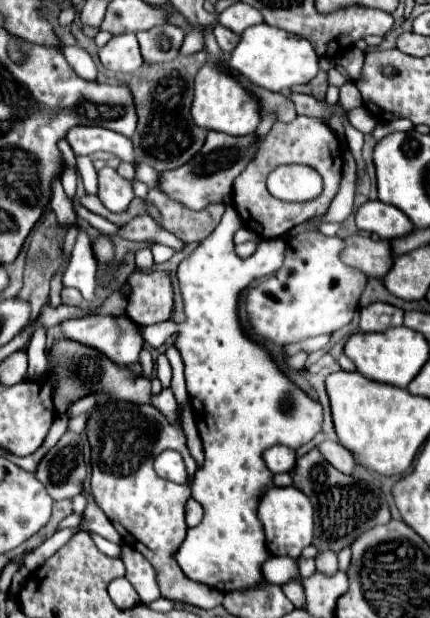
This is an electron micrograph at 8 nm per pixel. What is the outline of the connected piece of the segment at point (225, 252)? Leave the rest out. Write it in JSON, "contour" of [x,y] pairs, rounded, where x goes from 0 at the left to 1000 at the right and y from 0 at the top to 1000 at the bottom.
{"contour":[[[526,335],[526,345],[512,364],[419,426],[414,442],[409,442],[423,484],[428,484],[433,523],[414,526],[414,545],[405,558],[414,561],[428,581],[437,639],[442,639],[447,662],[456,672],[456,691],[474,720],[474,749],[460,756],[451,772],[437,775],[419,733],[381,730],[358,743],[358,759],[363,765],[372,765],[377,775],[442,785],[447,807],[465,811],[465,817],[474,820],[470,846],[451,856],[437,856],[433,872],[405,895],[409,911],[419,914],[433,934],[460,943],[474,943],[484,950],[512,953],[516,960],[572,953],[609,940],[605,917],[628,901],[619,892],[609,850],[595,837],[605,801],[614,791],[633,785],[633,765],[609,746],[609,730],[647,717],[693,727],[707,717],[716,717],[744,697],[744,688],[749,688],[744,652],[721,646],[702,629],[693,629],[679,617],[670,617],[670,610],[656,607],[647,591],[619,571],[619,565],[563,539],[563,529],[549,510],[558,471],[577,464],[577,458],[586,458],[591,451],[642,442],[656,432],[660,403],[665,403],[660,387],[609,387],[591,413],[581,413],[577,419],[553,416],[544,406],[540,383],[563,366],[563,354],[549,345],[549,338]]]}

